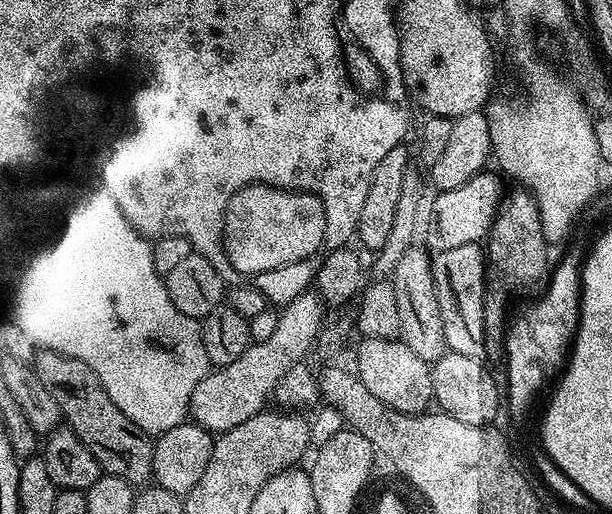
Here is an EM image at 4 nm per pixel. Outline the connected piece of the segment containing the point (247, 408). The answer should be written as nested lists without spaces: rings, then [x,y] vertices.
[[[305,292],[292,299],[279,311],[277,330],[270,340],[253,342],[246,352],[242,352],[242,356],[238,356],[238,360],[234,360],[234,364],[213,369],[201,380],[188,402],[191,421],[219,436],[230,428],[238,428],[242,420],[250,420],[250,416],[261,413],[275,395],[276,386],[284,379],[286,372],[301,365],[307,359],[304,357],[311,352],[316,337],[319,334],[321,337],[325,325],[324,310],[326,303],[319,293]]]

